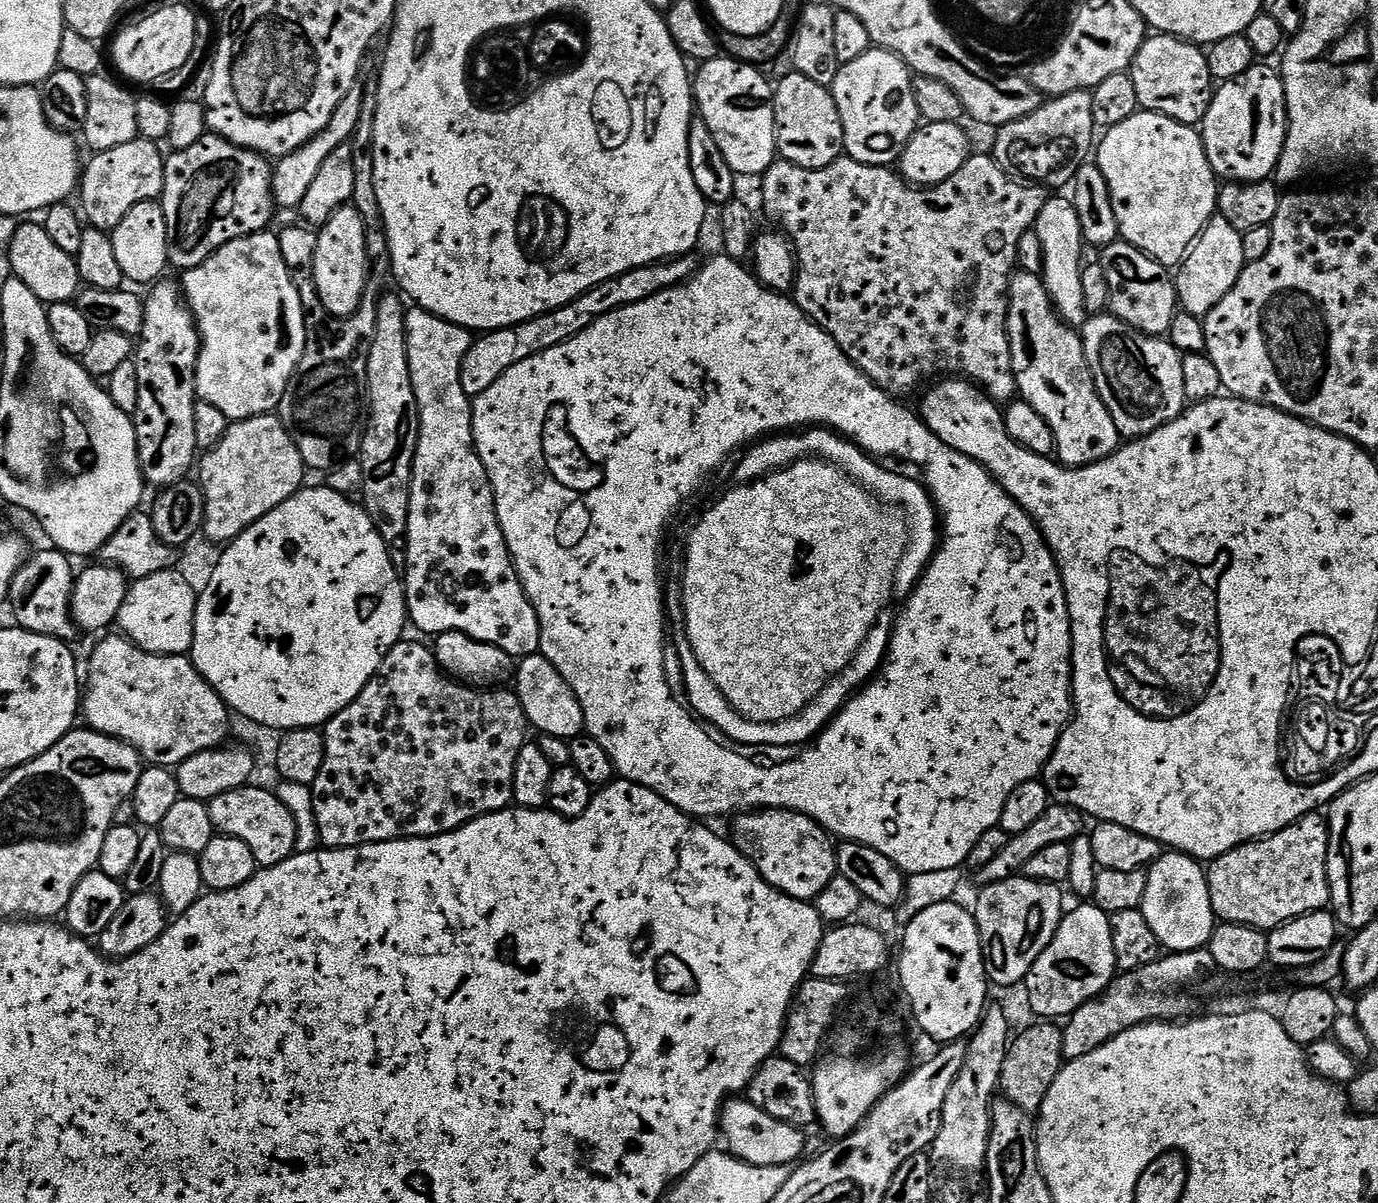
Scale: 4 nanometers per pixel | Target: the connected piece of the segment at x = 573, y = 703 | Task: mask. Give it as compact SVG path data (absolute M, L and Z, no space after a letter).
M542 655L525 656L514 668L514 691L520 700L527 723L537 728L537 733L572 741L585 731L582 706L570 690L568 683L554 670L550 661Z

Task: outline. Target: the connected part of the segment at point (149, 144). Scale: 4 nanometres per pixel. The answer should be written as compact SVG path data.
M138 138L134 142L126 142L126 146L114 146L114 150L95 153L92 161L85 163L82 168L82 175L78 185L78 197L80 196L79 207L82 209L82 216L91 227L111 233L112 229L138 206L138 202L147 200L159 201L164 195L164 161L165 153L160 153L161 145L155 140Z

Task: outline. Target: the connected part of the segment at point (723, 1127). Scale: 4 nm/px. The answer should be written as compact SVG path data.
M747 1098L724 1101L718 1117L718 1132L728 1143L727 1151L742 1163L762 1166L795 1165L806 1150L806 1132L764 1113Z

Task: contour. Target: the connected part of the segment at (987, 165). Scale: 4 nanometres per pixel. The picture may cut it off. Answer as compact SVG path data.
M973 154L968 157L962 170L946 178L946 182L920 187L908 183L899 171L882 164L863 164L851 158L841 158L825 168L798 168L788 160L777 159L764 172L760 181L760 193L764 199L763 215L781 224L779 227L783 235L788 237L792 251L796 254L794 299L797 306L819 328L826 330L826 334L838 342L850 362L854 362L854 366L858 366L858 370L862 370L862 374L866 374L866 378L870 378L883 392L904 398L907 392L914 391L919 384L927 385L937 378L963 378L979 384L990 399L1001 406L1007 406L1017 399L1012 342L1008 338L1008 281L1017 267L1018 242L1022 242L1022 234L1033 231L1044 205L1046 192L1043 187L1007 176L991 155Z

